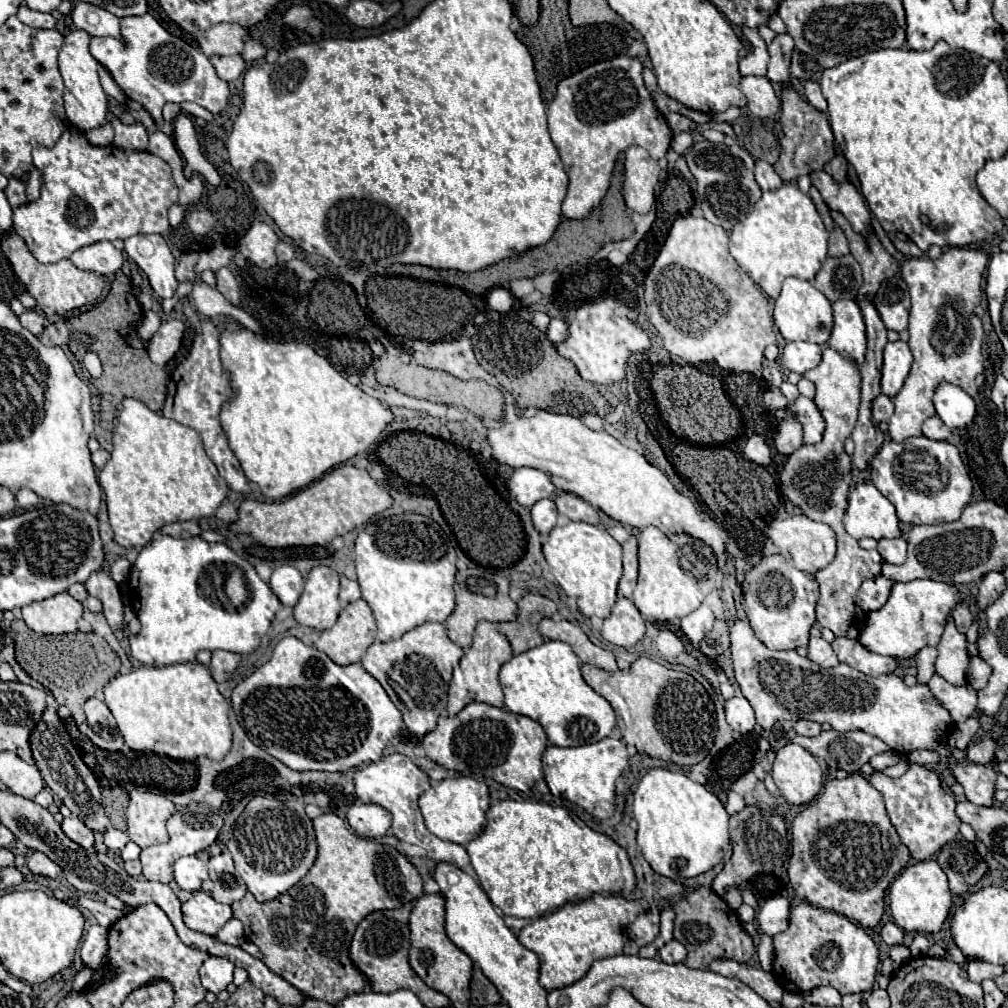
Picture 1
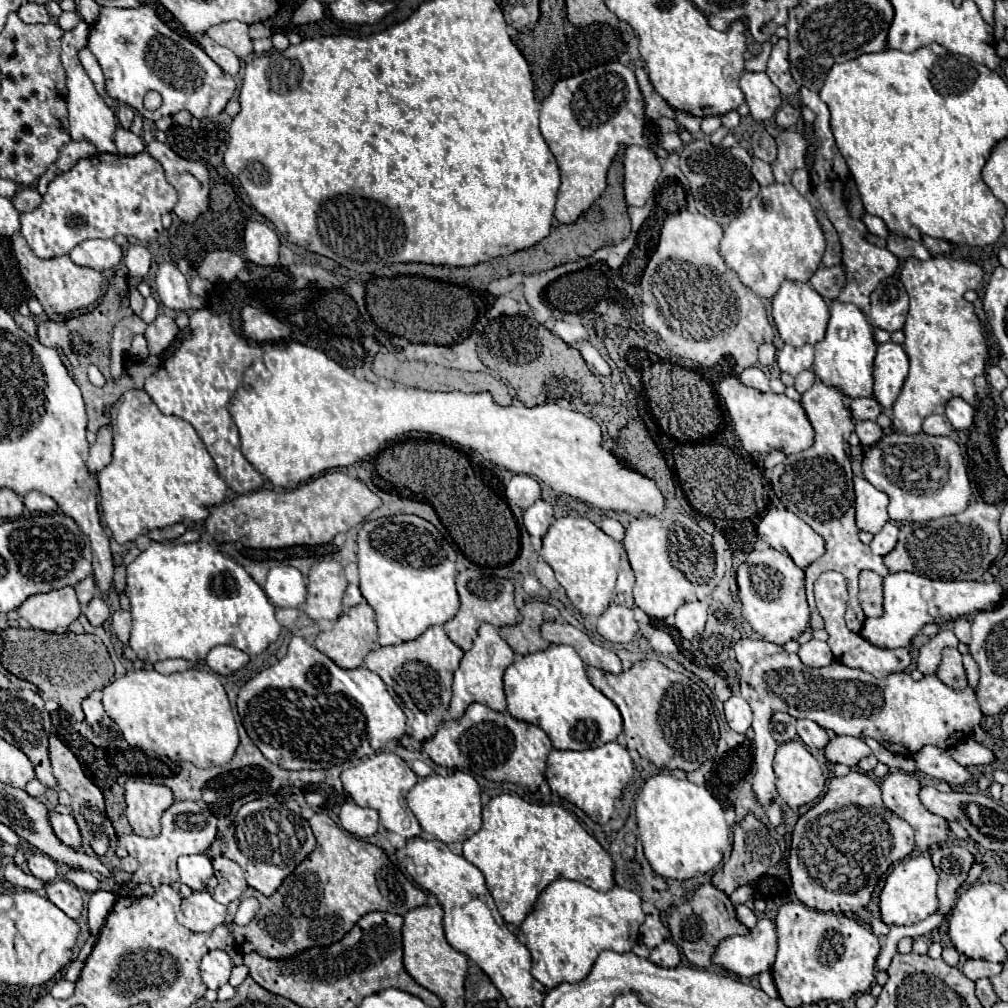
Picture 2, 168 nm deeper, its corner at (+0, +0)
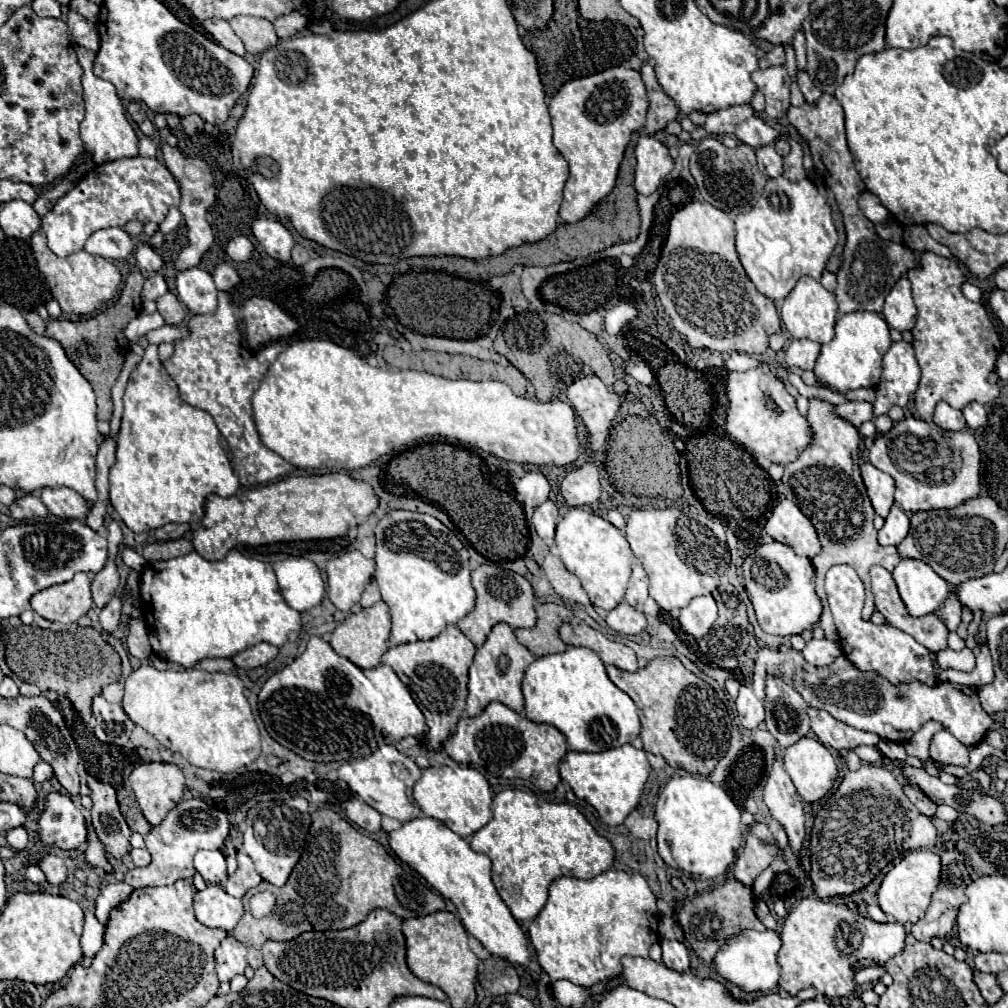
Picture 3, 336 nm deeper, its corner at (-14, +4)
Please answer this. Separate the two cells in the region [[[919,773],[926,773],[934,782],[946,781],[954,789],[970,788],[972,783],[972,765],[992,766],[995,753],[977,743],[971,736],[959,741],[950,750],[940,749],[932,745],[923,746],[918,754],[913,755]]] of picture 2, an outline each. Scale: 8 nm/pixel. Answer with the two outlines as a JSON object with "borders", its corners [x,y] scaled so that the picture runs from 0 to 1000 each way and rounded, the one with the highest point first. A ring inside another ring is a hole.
{"borders":[[[[963,730],[951,735],[941,744],[941,747],[946,755],[961,763],[966,762],[964,759],[978,759],[978,757],[984,760],[988,754],[987,747],[975,738],[969,737]]],[[[925,739],[916,740],[911,748],[906,749],[908,759],[912,767],[919,767],[927,773],[927,776],[938,775],[946,783],[962,782],[964,777],[964,763],[951,759],[942,749],[941,744],[926,741]]]]}

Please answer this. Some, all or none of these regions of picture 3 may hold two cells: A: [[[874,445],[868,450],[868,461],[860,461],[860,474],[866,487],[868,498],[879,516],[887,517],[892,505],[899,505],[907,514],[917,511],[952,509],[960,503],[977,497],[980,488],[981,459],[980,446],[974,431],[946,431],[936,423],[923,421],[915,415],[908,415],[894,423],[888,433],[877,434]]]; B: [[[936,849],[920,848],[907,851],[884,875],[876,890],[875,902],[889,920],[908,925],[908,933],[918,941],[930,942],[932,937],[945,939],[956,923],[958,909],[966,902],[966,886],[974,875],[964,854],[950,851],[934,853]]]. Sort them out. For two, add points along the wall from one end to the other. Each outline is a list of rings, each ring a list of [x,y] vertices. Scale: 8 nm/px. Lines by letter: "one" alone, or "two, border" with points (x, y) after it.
A: two, border (867, 461), (887, 472), (893, 478), (893, 500), (895, 503)
B: two, border (940, 853), (938, 884), (931, 895), (923, 917), (908, 925)

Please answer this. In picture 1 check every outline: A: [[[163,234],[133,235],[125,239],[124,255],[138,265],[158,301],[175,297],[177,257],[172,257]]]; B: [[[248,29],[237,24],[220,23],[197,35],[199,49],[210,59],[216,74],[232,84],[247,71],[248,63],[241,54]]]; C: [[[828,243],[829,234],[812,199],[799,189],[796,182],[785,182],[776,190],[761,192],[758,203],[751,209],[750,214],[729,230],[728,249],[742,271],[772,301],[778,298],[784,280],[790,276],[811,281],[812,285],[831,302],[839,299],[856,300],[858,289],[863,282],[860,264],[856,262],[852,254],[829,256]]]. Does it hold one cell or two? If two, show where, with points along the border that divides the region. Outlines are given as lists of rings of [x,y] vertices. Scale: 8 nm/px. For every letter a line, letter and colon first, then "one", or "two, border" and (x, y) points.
A: one
B: two, border (240, 54), (213, 54), (209, 58)
C: two, border (828, 255), (820, 268), (810, 280)

